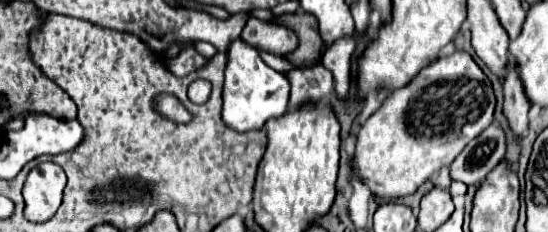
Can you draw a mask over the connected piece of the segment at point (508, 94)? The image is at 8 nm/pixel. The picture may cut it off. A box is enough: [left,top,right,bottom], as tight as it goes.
[504,61,530,139]

